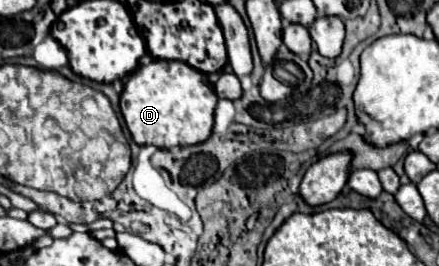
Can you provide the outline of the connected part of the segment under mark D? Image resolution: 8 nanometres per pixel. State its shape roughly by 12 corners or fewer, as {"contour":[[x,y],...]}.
{"contour":[[152,59],[120,111],[138,145],[204,143],[218,97],[184,61]]}

